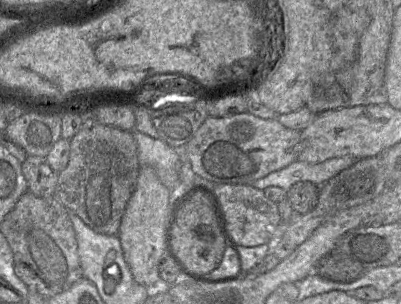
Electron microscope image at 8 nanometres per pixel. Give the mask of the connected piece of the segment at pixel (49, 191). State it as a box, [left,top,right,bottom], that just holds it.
[21,155,59,197]

